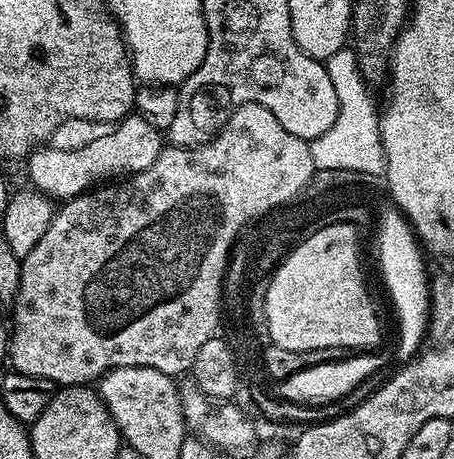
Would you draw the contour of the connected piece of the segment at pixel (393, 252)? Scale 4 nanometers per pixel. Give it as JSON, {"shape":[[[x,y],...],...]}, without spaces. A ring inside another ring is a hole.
{"shape":[[[393,207],[391,209],[387,209],[385,214],[383,214],[383,220],[378,224],[378,231],[380,234],[377,235],[376,241],[380,244],[380,273],[384,276],[384,285],[388,288],[388,293],[392,296],[392,305],[396,308],[396,317],[400,320],[400,353],[404,356],[404,359],[412,359],[417,356],[418,350],[421,348],[420,340],[425,340],[426,337],[426,326],[428,324],[428,283],[429,278],[427,276],[424,277],[424,261],[420,258],[420,253],[422,254],[421,246],[418,244],[417,238],[414,236],[412,232],[412,226],[408,224],[408,218],[404,216],[403,213],[400,212],[399,209]]]}

